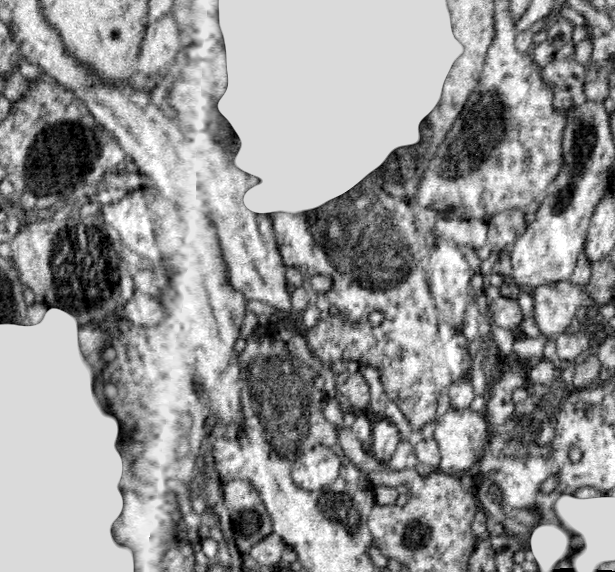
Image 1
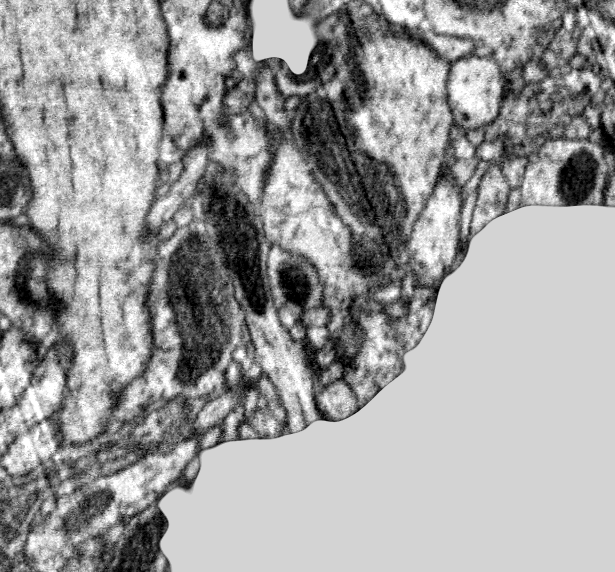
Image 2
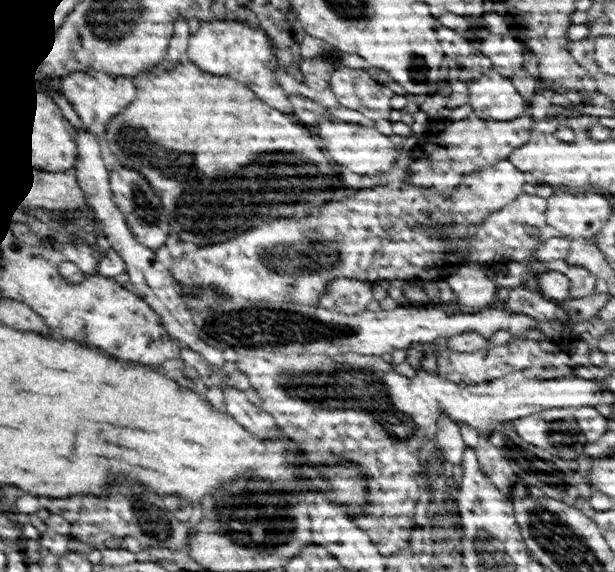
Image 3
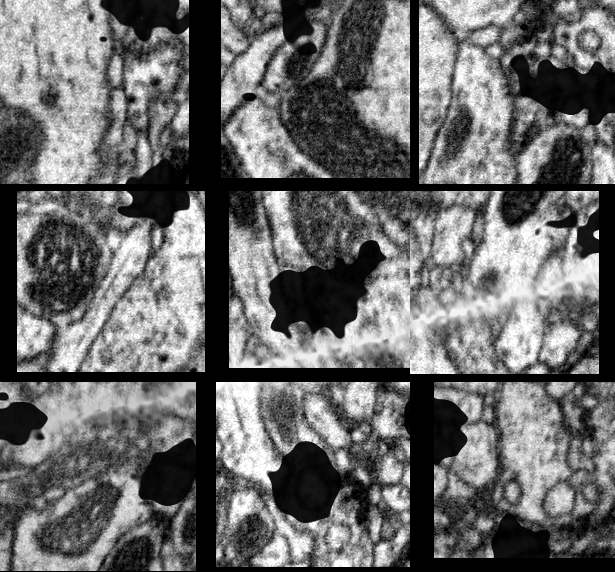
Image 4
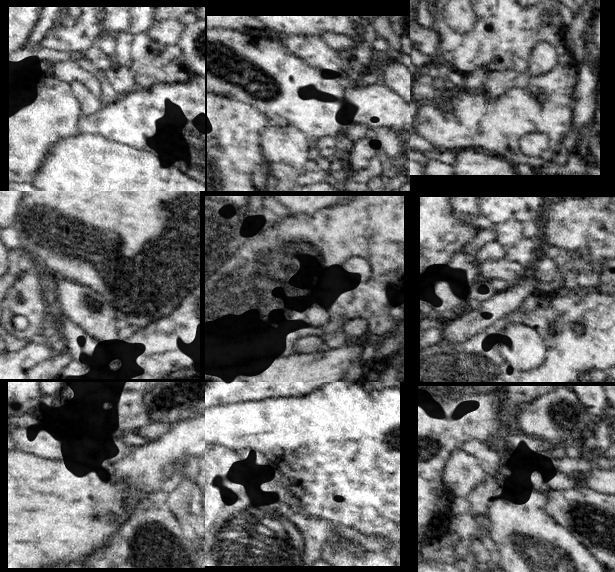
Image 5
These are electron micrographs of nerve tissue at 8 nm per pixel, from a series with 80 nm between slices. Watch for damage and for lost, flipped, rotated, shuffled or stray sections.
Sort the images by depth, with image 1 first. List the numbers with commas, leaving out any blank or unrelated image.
1, 5, 4, 3, 2

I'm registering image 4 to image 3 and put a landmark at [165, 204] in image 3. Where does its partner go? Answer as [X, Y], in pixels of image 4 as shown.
[316, 75]

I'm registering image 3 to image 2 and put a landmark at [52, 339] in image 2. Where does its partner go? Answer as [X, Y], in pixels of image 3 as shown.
[316, 535]

